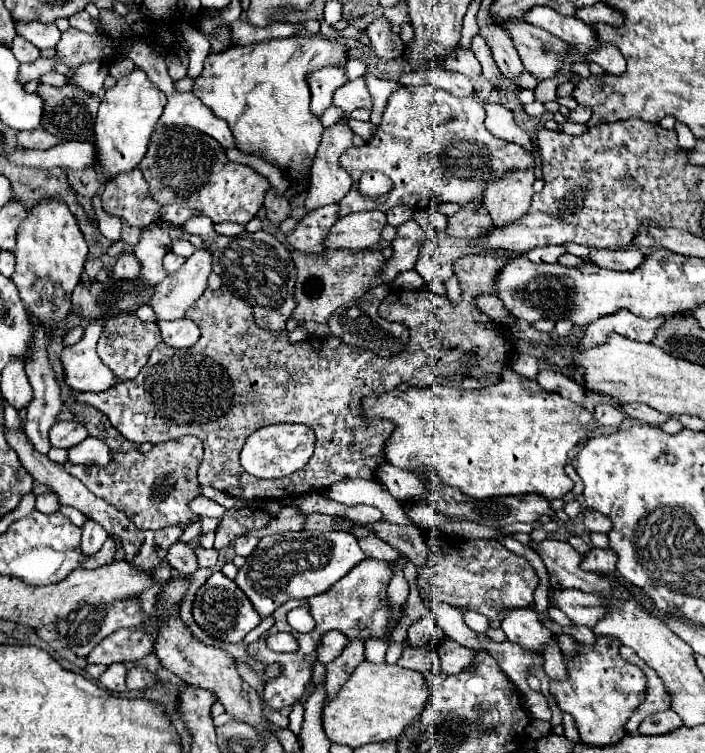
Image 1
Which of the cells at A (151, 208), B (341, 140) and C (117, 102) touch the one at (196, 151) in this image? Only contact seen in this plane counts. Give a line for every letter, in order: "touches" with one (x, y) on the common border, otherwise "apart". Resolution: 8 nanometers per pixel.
A: touches (149, 187)
B: apart
C: touches (147, 145)

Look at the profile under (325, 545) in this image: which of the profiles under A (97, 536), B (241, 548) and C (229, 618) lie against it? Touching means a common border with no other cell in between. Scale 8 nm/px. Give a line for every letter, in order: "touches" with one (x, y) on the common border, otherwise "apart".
A: apart
B: touches (253, 548)
C: touches (247, 599)

